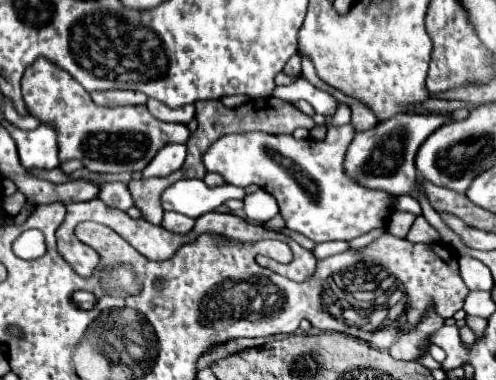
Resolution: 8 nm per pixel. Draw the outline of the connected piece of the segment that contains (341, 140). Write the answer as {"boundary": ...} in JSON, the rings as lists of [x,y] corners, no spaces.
{"boundary":[[[296,79],[292,85],[277,86],[273,97],[295,103],[304,99],[316,113],[328,117],[328,135],[324,141],[294,139],[292,135],[268,133],[238,133],[218,139],[202,157],[208,172],[222,175],[225,182],[236,187],[258,185],[276,197],[286,229],[300,233],[314,243],[350,241],[366,235],[372,229],[388,225],[392,215],[390,193],[362,187],[356,179],[344,173],[344,157],[356,129],[348,125],[332,125],[338,101],[328,91],[322,91],[306,79]]]}

